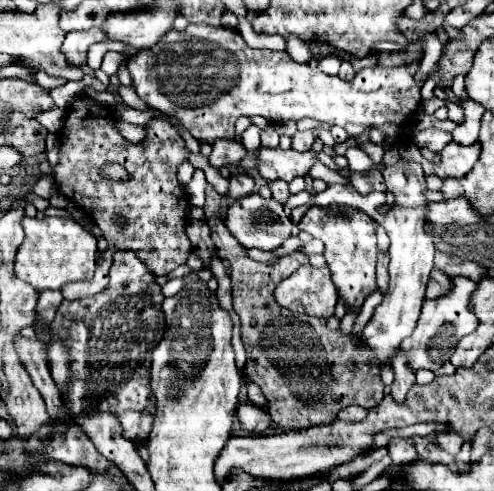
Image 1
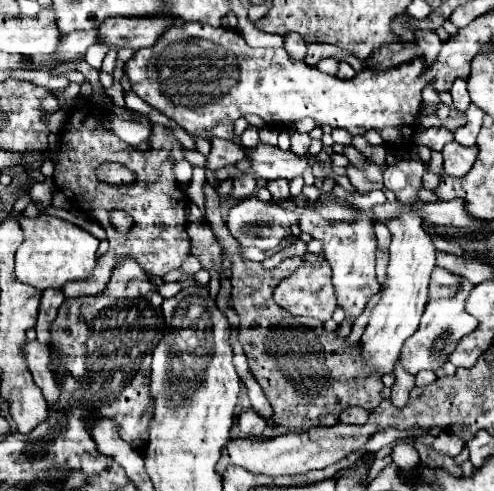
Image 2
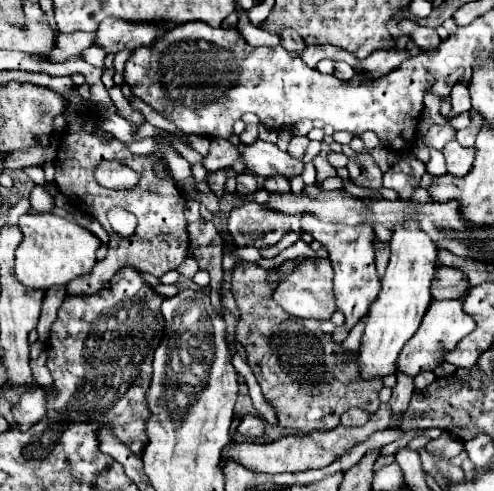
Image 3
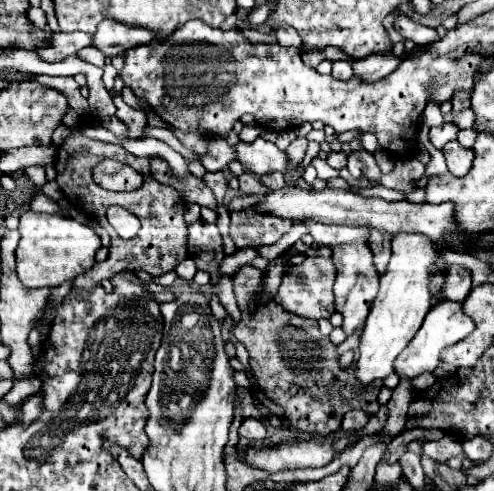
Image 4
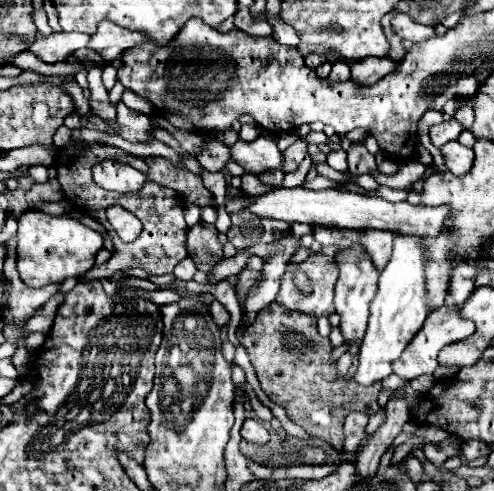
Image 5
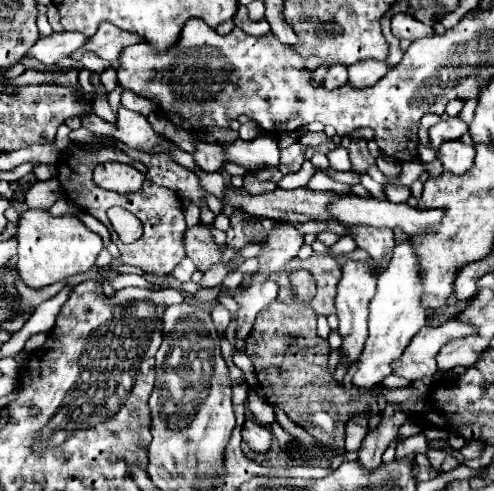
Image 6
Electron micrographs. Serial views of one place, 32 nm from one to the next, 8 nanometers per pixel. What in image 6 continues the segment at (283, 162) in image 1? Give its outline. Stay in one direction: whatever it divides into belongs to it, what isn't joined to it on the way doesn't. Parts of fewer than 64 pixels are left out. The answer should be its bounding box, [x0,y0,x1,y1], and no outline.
[224,134,280,170]

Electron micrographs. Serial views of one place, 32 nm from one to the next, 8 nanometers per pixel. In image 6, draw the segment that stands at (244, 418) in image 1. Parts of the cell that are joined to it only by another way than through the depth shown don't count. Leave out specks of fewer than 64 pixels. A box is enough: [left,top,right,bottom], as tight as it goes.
[242,420,272,454]

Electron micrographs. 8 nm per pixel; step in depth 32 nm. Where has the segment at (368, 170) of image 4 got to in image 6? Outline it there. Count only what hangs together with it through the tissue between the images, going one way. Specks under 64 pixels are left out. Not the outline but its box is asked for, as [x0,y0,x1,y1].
[348,136,375,174]

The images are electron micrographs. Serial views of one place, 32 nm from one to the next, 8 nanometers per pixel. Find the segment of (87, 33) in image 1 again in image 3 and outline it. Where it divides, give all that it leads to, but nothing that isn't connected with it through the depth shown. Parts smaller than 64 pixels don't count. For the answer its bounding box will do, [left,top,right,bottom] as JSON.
[48,32,94,62]

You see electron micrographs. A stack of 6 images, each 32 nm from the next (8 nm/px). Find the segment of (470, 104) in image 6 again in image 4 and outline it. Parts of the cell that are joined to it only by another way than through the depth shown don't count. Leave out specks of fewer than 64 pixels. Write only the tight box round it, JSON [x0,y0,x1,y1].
[454,108,475,129]

